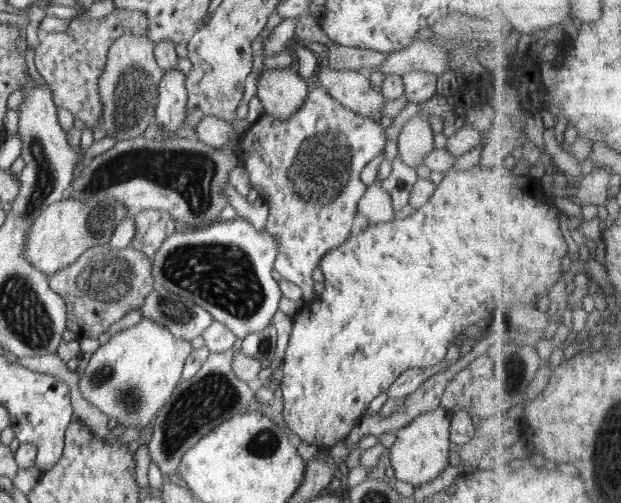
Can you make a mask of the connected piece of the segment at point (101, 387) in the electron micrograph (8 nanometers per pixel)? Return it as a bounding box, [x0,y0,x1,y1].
[79,318,192,427]

